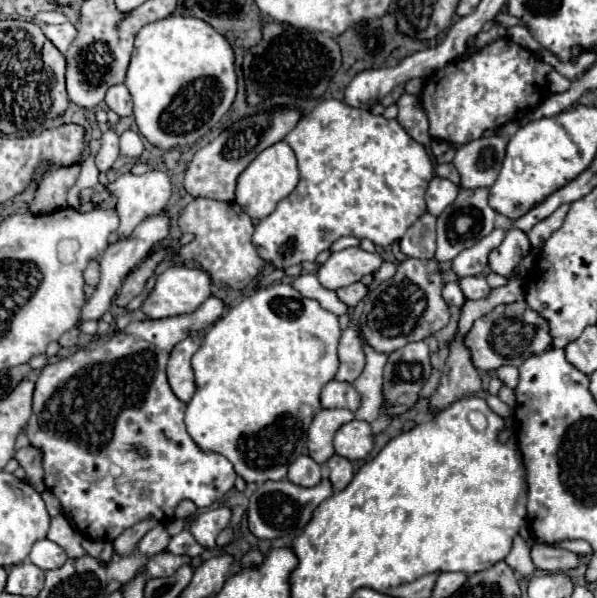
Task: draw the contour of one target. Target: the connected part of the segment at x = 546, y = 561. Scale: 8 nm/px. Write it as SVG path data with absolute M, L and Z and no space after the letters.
M534 545L532 547L532 563L540 571L566 571L578 565L578 555L556 549L550 545Z

